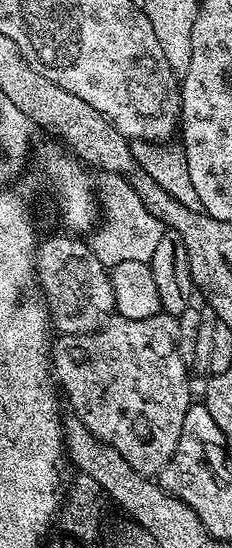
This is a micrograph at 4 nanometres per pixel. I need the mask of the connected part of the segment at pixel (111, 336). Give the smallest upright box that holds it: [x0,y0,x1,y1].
[54,314,194,478]

